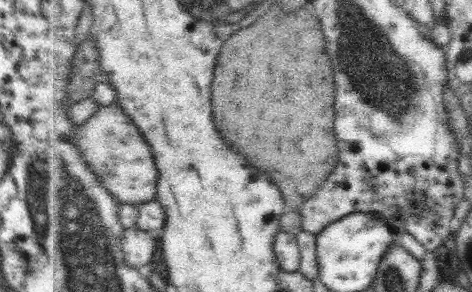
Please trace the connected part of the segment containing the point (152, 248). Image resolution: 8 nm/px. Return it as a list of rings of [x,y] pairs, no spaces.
[[[138,226],[132,227],[124,233],[123,249],[128,263],[136,268],[146,268],[146,264],[160,257],[160,238]]]

